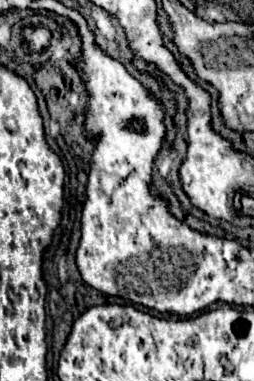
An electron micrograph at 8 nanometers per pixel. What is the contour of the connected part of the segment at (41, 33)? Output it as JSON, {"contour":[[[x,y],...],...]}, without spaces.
{"contour":[[[26,28],[22,34],[32,50],[42,50],[44,46],[48,46],[48,30],[44,28]]]}

